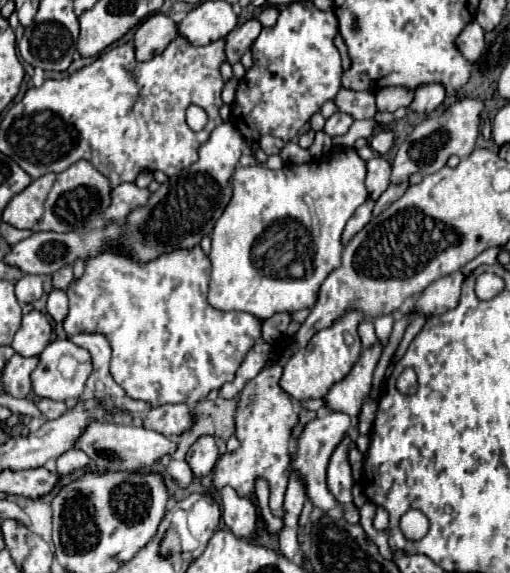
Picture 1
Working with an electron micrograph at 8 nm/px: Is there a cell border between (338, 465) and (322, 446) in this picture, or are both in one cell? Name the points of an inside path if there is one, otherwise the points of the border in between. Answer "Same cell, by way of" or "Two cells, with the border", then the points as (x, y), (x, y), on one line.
Two cells, with the border (339, 508), (339, 502), (337, 502), (335, 496), (327, 488), (326, 469), (335, 448), (346, 437), (351, 436)

